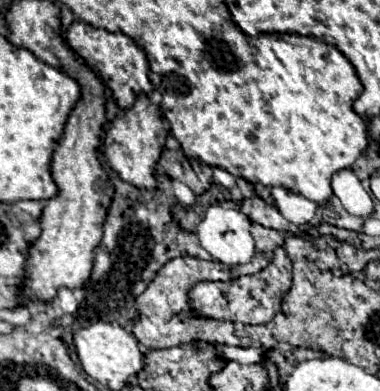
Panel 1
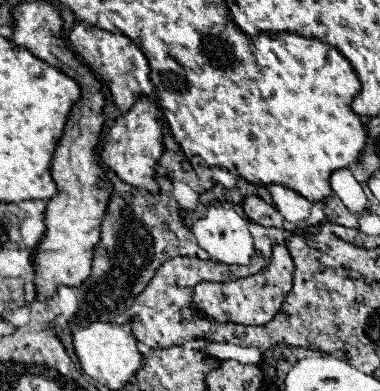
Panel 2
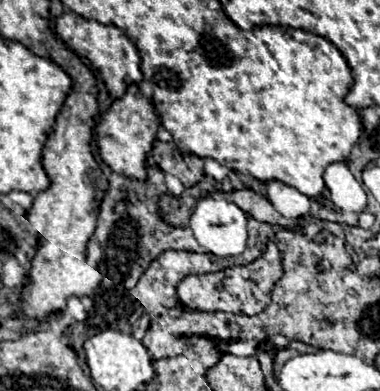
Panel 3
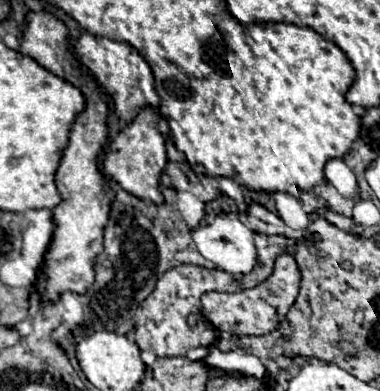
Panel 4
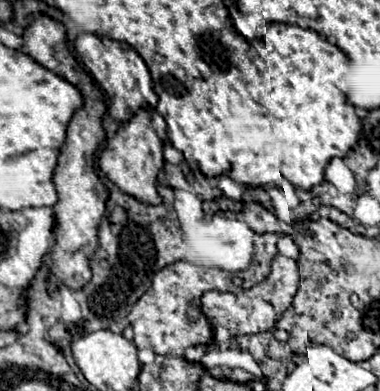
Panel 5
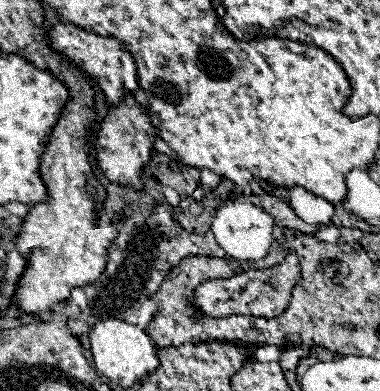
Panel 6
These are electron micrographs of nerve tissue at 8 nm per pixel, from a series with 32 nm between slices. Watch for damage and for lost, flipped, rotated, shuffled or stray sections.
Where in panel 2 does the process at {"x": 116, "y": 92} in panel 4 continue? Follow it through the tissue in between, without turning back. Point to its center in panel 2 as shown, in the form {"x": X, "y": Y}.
{"x": 122, "y": 65}

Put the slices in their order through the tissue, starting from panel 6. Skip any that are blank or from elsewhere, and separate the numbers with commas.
6, 3, 1, 2, 4, 5

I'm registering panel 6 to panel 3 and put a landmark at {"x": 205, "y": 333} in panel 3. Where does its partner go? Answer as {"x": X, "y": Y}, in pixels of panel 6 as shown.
{"x": 226, "y": 338}

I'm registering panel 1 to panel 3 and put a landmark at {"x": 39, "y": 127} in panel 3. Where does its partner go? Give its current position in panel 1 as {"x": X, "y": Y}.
{"x": 48, "y": 135}

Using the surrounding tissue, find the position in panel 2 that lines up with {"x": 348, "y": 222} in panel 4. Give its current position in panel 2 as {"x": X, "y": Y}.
{"x": 352, "y": 231}

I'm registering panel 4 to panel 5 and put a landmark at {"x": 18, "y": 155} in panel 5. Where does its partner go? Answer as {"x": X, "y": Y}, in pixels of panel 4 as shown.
{"x": 20, "y": 156}

